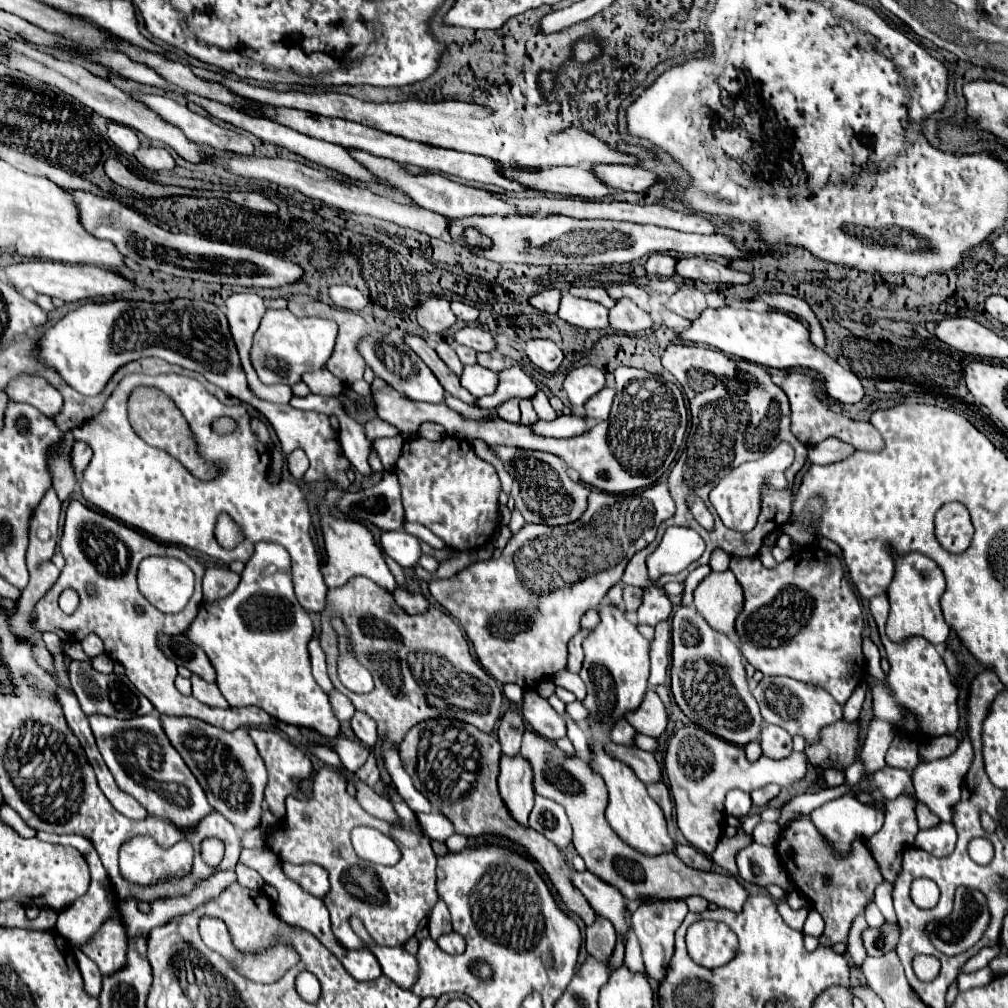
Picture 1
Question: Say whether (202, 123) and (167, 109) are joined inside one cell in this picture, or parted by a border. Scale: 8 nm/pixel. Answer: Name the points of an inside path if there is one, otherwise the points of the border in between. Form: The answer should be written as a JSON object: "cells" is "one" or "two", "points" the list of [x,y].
{"cells":"one","points":[[184,118]]}

